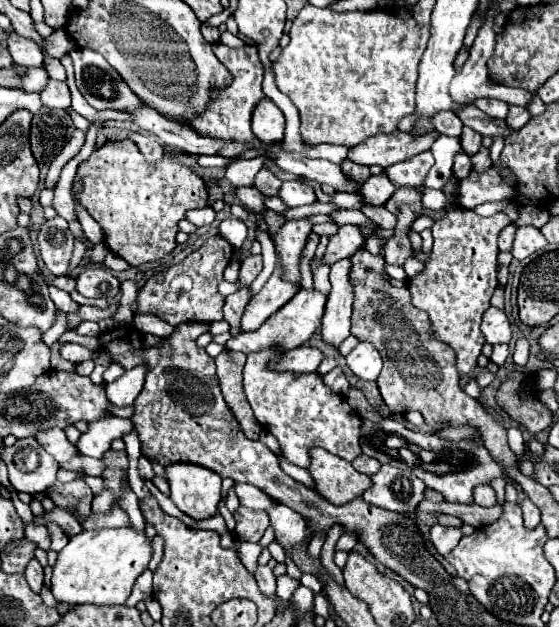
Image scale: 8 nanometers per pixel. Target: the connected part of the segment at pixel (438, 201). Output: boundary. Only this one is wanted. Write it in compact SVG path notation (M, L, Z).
M426 190L422 196L422 204L428 210L444 210L446 208L446 194L442 190Z

